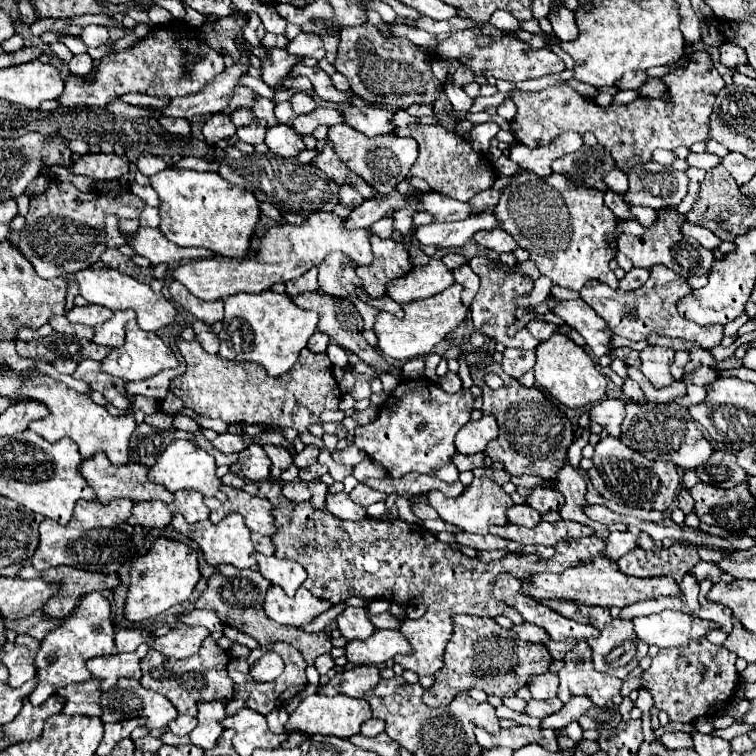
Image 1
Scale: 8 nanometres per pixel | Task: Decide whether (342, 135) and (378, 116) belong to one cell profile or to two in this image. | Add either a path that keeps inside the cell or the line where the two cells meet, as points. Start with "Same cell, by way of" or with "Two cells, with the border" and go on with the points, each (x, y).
Two cells, with the border (344, 122), (348, 126), (353, 127), (353, 129), (356, 129), (357, 131), (364, 133), (367, 137), (374, 137), (375, 135), (384, 134), (396, 134)

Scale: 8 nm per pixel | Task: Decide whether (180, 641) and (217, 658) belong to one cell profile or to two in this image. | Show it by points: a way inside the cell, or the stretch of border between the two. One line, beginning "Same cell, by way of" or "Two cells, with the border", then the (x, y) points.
Two cells, with the border (151, 647), (167, 657), (176, 660), (186, 659), (191, 655), (195, 655), (196, 650), (199, 650), (199, 647), (201, 647), (201, 643), (210, 636)

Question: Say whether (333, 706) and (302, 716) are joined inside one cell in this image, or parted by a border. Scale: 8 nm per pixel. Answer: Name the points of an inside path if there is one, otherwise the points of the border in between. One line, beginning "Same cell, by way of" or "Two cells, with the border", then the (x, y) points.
Same cell, by way of (317, 713)

